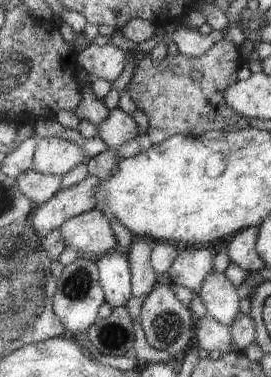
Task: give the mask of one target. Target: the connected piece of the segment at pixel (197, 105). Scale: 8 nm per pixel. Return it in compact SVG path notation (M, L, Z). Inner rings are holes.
M222 39L198 58L184 56L179 51L177 53L156 62L151 52L131 51L133 76L126 90L137 108L147 115L149 140L153 144L162 144L176 135L197 137L208 131L232 132L250 127L247 118L228 104L224 94L229 86L239 81L236 72L244 62L239 46ZM192 72L200 72L201 77L194 78Z

